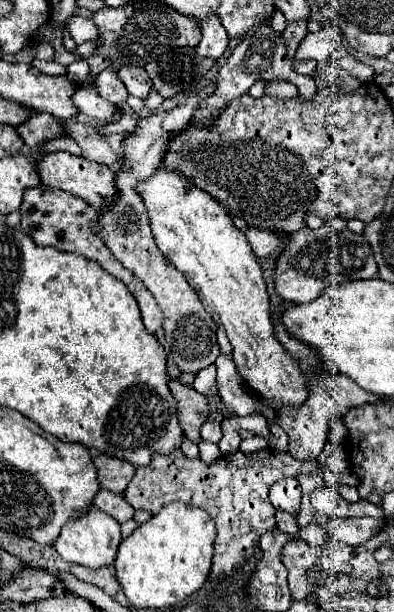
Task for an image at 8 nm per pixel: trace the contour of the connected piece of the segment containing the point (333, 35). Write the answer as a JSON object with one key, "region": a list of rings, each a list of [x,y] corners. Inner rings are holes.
{"region":[[[327,25],[317,33],[309,33],[293,59],[315,59],[315,61],[327,61],[329,55],[343,43],[343,33],[339,27]]]}

